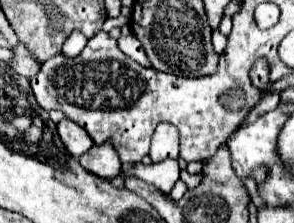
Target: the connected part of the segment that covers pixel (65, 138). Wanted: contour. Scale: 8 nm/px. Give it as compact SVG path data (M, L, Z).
M64 118L64 120L58 124L58 134L60 134L66 150L68 150L74 158L80 158L84 152L88 152L88 150L94 146L94 142L92 142L92 138L88 138L86 130L80 128L76 122L72 122L72 120L68 120L68 118Z

